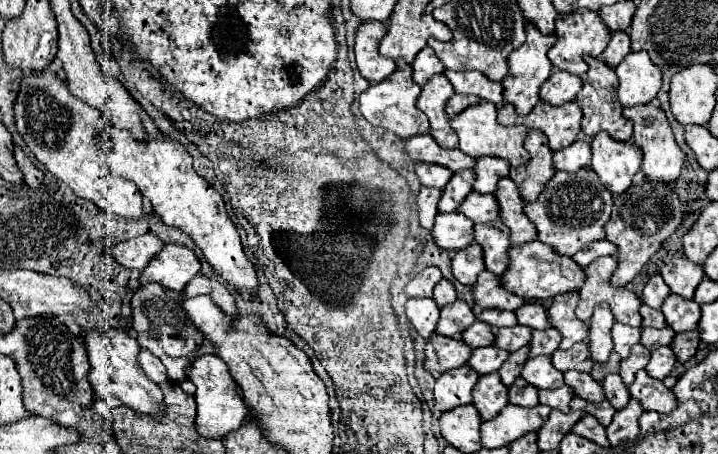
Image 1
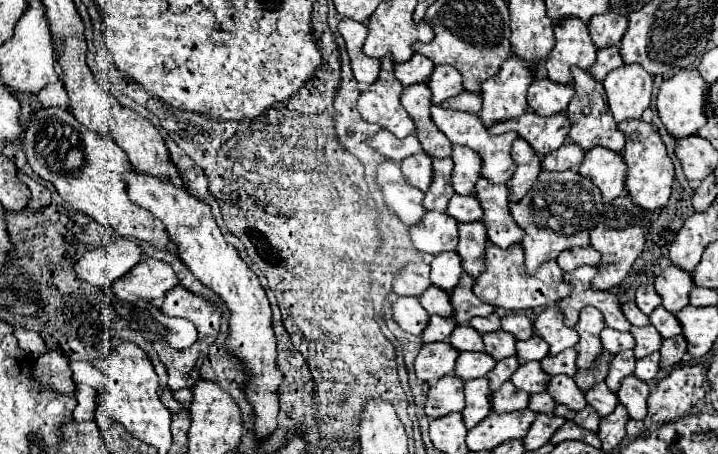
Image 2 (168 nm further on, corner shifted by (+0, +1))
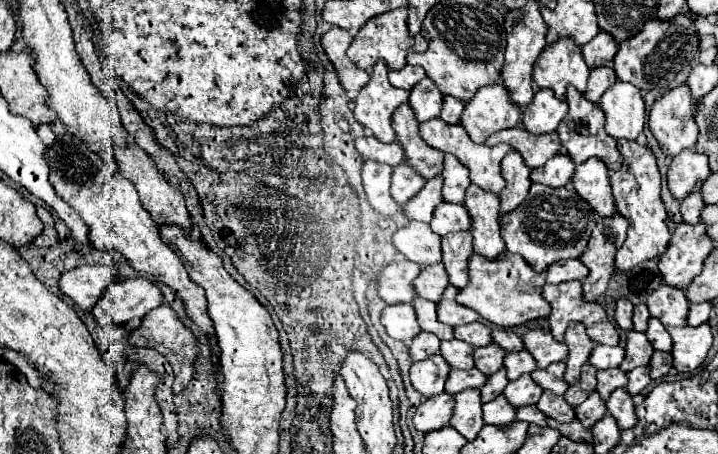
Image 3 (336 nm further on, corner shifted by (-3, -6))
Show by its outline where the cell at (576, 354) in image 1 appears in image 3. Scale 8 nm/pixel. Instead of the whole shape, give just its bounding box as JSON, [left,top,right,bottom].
[530,361,568,395]

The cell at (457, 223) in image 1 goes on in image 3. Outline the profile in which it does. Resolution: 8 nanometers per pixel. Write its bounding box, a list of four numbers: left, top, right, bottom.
[394,221,442,267]

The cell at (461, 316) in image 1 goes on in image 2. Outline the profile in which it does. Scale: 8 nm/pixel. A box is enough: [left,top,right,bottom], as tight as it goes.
[421,316,455,344]

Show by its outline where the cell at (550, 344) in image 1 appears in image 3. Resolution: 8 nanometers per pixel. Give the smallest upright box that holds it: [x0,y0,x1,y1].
[504,351,536,381]

